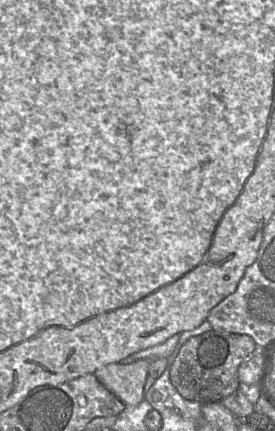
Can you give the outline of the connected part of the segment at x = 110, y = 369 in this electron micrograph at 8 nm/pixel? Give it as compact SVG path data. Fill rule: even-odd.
M141 359L130 364L110 363L93 374L125 405L138 405L145 399L144 385L154 359Z

